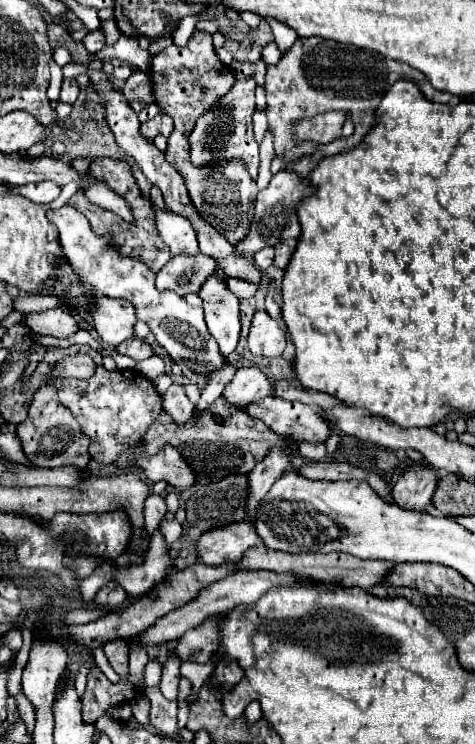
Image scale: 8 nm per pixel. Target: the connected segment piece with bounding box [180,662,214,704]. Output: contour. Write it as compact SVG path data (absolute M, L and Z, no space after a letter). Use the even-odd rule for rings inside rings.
M182 662L180 664L180 674L184 678L188 678L190 684L192 684L192 690L190 690L190 696L188 696L188 704L198 700L198 690L204 686L204 682L206 682L208 674L212 674L212 670L214 670L214 662L208 662L208 664Z

